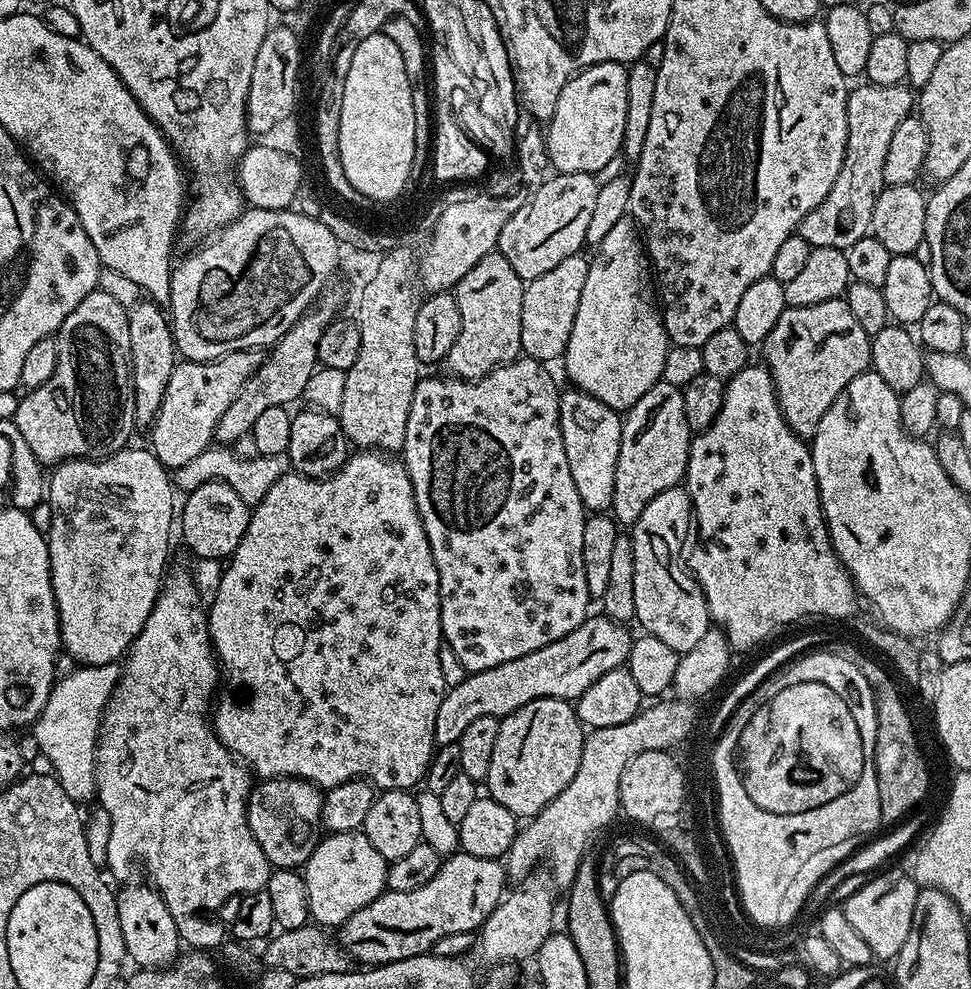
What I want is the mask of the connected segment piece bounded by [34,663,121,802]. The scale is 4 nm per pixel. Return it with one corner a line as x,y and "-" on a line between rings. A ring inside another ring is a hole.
119,663
106,666
73,667
73,672
68,672
64,677
53,683
50,690
50,698
46,698
46,706
40,717
36,719
34,733
40,747
40,755
44,760
48,759
51,775
70,794
70,798
77,802
93,799
96,796
96,745
100,739
100,718
104,715
104,708
108,705
108,699
112,696
112,687
118,682
121,665

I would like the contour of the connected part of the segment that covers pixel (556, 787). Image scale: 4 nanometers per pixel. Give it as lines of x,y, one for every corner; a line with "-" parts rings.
538,698
500,720
494,754
490,757
487,795
518,818
537,816
578,774
586,729
569,701

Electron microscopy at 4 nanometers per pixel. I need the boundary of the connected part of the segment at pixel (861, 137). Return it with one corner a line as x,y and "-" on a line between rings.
907,83
894,86
881,84
861,84
851,89
846,102
846,154
842,170
838,170
838,178
834,178
834,186
830,194
820,203
820,207
810,210
800,223
799,235
808,239
813,248
830,246
847,249
858,242
858,238
869,235
874,214
874,202
878,194
886,186
882,165
886,163
886,150
890,146
892,135
902,118
913,115
914,92

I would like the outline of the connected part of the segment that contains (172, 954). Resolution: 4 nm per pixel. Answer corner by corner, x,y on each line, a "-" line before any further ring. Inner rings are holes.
128,884
116,892
118,919
122,922
122,938
126,938
126,950
131,963
136,963
136,966
144,970
166,968
175,964
181,955
182,941
178,926
174,926
174,918
164,899
155,888
144,884

